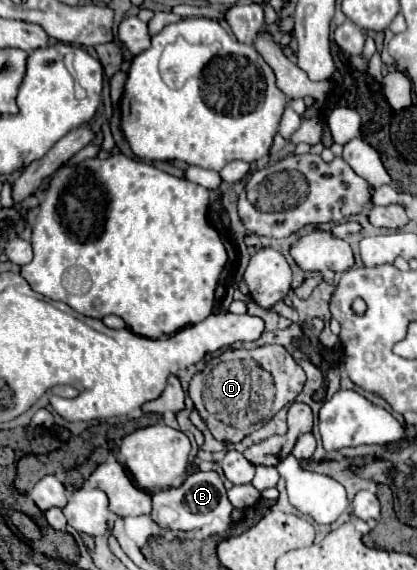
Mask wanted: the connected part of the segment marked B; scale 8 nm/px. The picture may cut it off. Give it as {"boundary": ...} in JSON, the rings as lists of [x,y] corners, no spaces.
{"boundary":[[[196,471],[176,489],[164,489],[152,495],[152,519],[156,525],[174,531],[192,531],[208,525],[212,519],[228,519],[232,505],[216,471]]]}

